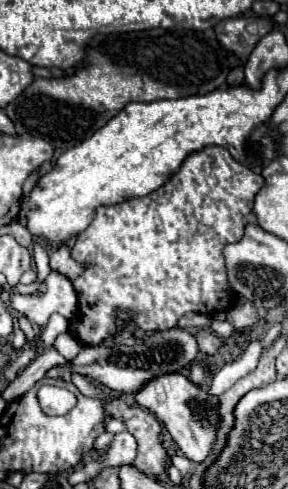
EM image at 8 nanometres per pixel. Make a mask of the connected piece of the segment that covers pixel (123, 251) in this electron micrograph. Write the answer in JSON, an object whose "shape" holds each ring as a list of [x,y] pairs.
{"shape":[[[205,147],[191,153],[181,169],[161,189],[145,197],[131,197],[117,205],[103,205],[97,209],[91,225],[77,237],[71,255],[77,261],[89,261],[93,267],[85,269],[81,277],[73,281],[79,297],[79,311],[71,319],[71,331],[85,345],[99,345],[107,341],[115,331],[115,307],[121,311],[137,311],[133,323],[145,331],[165,331],[177,325],[177,319],[189,311],[213,315],[231,307],[231,291],[227,285],[227,273],[221,249],[227,243],[235,243],[243,235],[247,223],[255,223],[253,199],[263,187],[263,177],[231,159],[223,147]]]}

